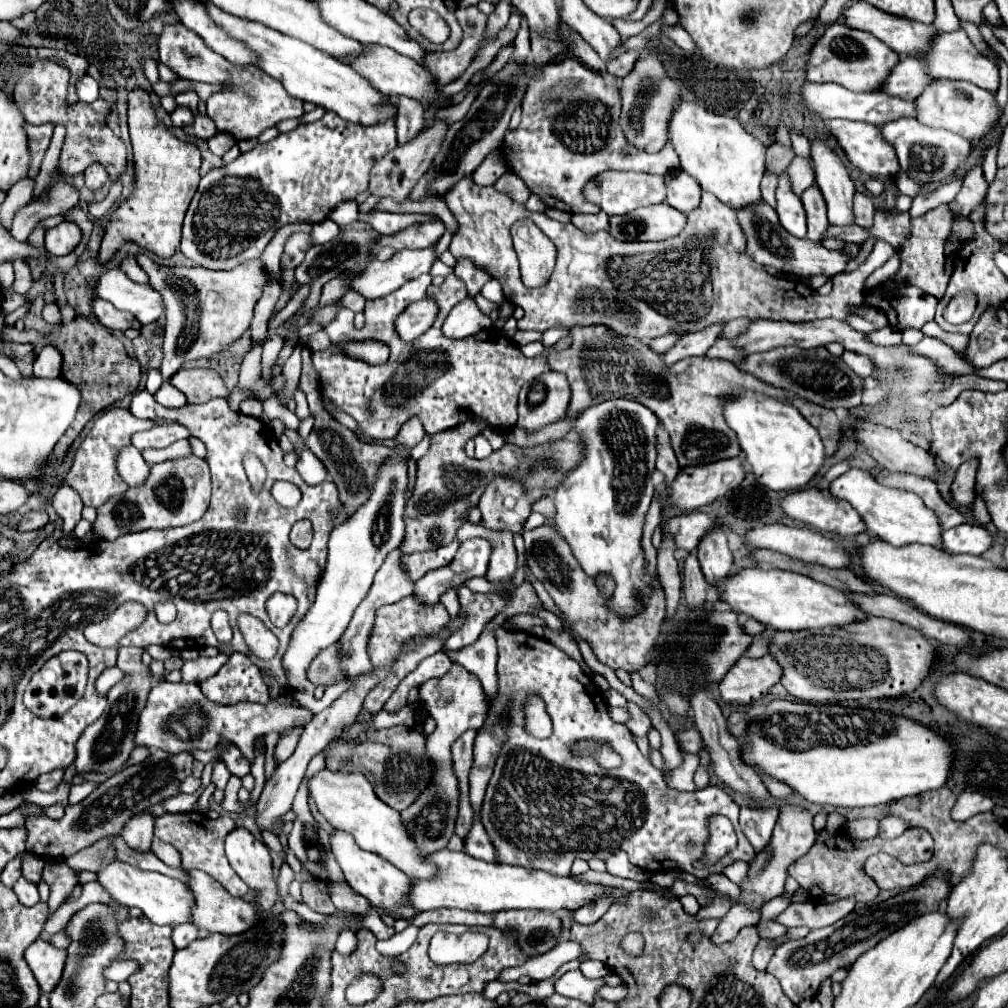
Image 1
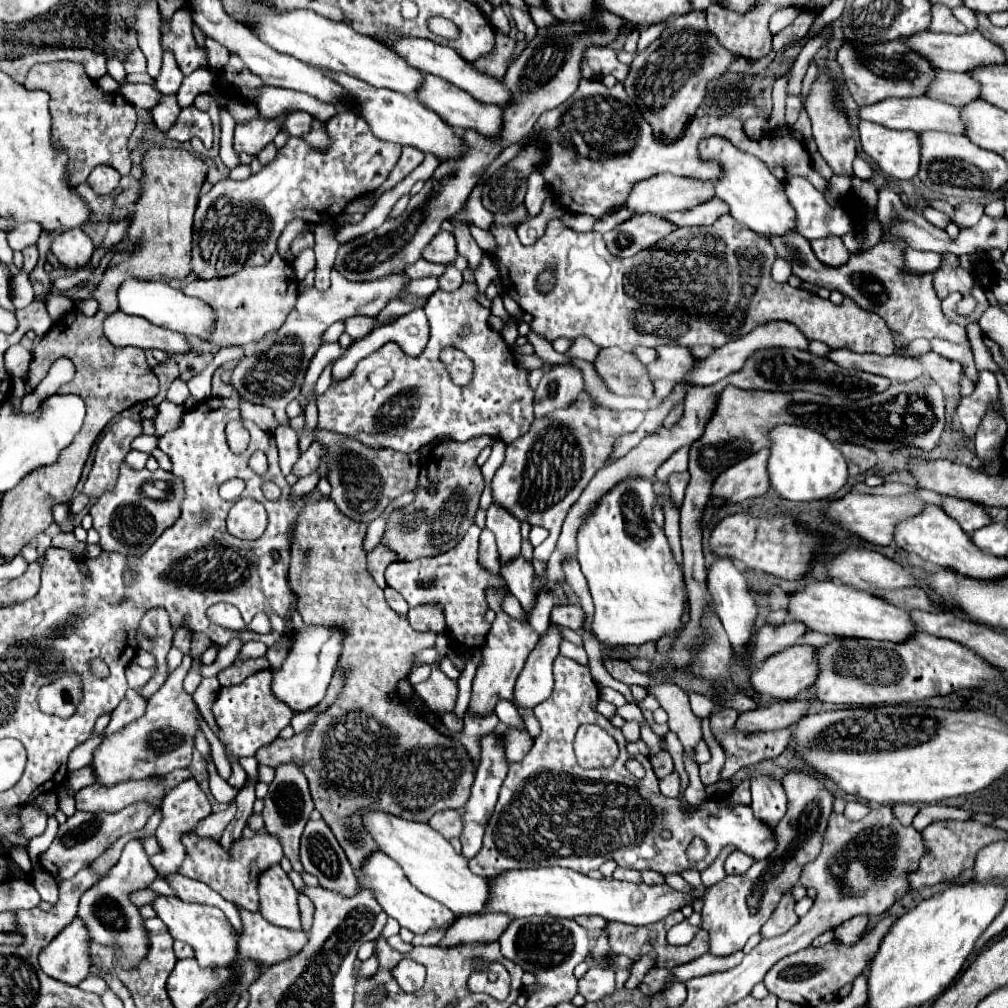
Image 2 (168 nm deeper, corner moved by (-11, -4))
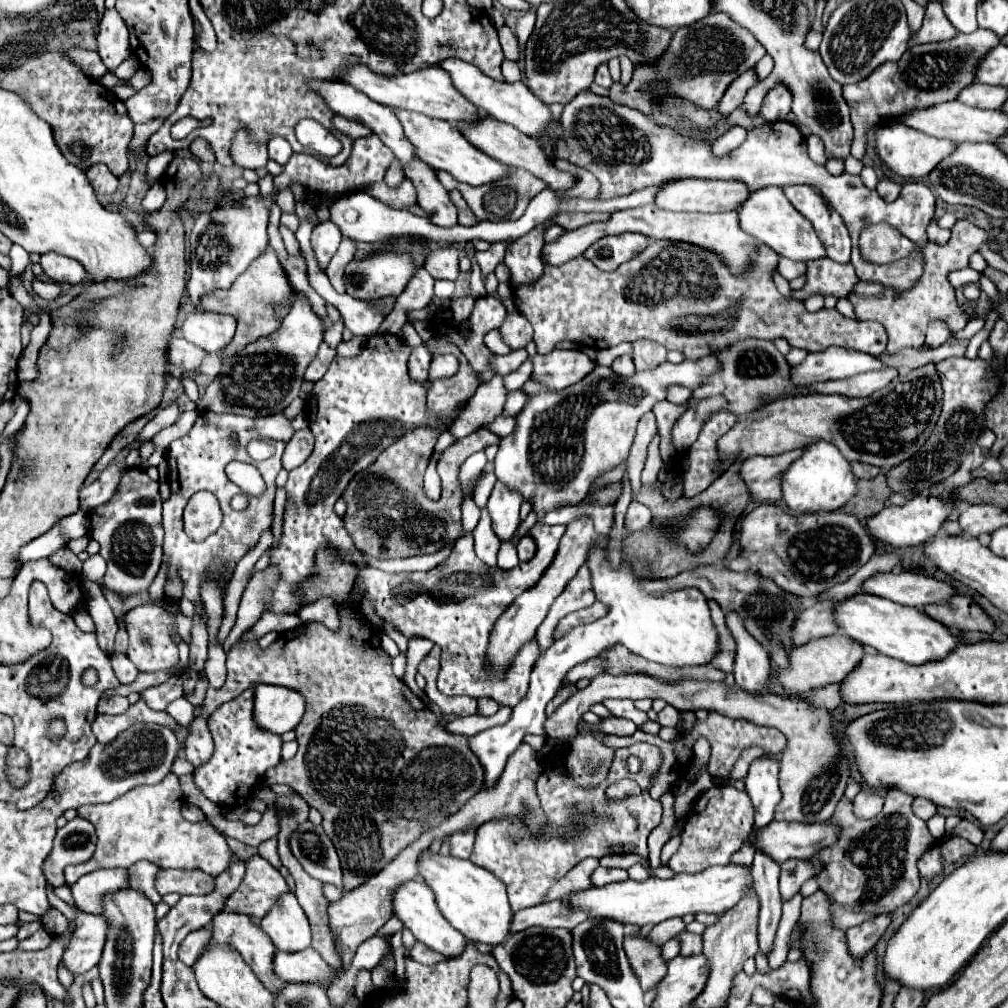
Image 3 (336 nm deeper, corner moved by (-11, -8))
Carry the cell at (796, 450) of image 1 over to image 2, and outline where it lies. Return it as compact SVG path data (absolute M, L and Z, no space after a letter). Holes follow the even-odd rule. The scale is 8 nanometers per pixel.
M778 425L768 431L768 439L770 439L768 459L770 485L780 497L790 501L828 499L846 483L848 479L846 461L840 449L822 433L798 425Z

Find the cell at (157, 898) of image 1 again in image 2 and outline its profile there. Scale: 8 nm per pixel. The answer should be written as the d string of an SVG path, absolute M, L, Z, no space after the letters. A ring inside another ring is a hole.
M158 895L152 901L152 907L156 911L156 917L160 917L164 921L164 925L168 927L168 931L174 939L184 941L194 947L200 967L232 965L236 961L236 957L238 957L236 931L232 929L226 915L220 913L220 909L216 909L212 905L202 905L202 903L188 903L188 901L182 901L180 897L166 897L166 895Z

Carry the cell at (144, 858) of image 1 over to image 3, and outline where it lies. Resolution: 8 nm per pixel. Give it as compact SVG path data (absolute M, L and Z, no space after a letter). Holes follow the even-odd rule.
M220 911L220 913L214 917L212 925L214 925L214 939L216 939L220 945L228 943L234 951L238 951L240 957L250 965L250 969L254 971L254 975L256 975L256 977L264 983L264 987L276 997L276 995L284 989L286 983L284 983L282 979L278 979L276 973L274 973L272 963L274 963L276 947L272 945L270 937L268 937L268 935L266 935L266 933L264 933L248 915L238 915L238 913Z

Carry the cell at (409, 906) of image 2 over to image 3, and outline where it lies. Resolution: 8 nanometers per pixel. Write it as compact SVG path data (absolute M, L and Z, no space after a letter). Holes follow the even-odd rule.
M414 879L414 881L408 881L404 883L398 891L396 891L396 897L394 897L394 913L396 917L404 923L404 927L408 927L412 931L412 935L428 945L432 951L448 957L448 959L454 959L454 957L460 957L464 953L464 947L466 947L466 939L460 935L458 929L454 929L446 917L440 913L438 905L436 905L436 899L434 899L434 891L422 883L420 879Z

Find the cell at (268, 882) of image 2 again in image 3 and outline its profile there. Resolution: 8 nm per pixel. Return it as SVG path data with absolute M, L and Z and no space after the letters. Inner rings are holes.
M294 893L280 897L280 901L260 921L260 927L268 933L276 949L284 953L296 953L310 947L310 925Z

